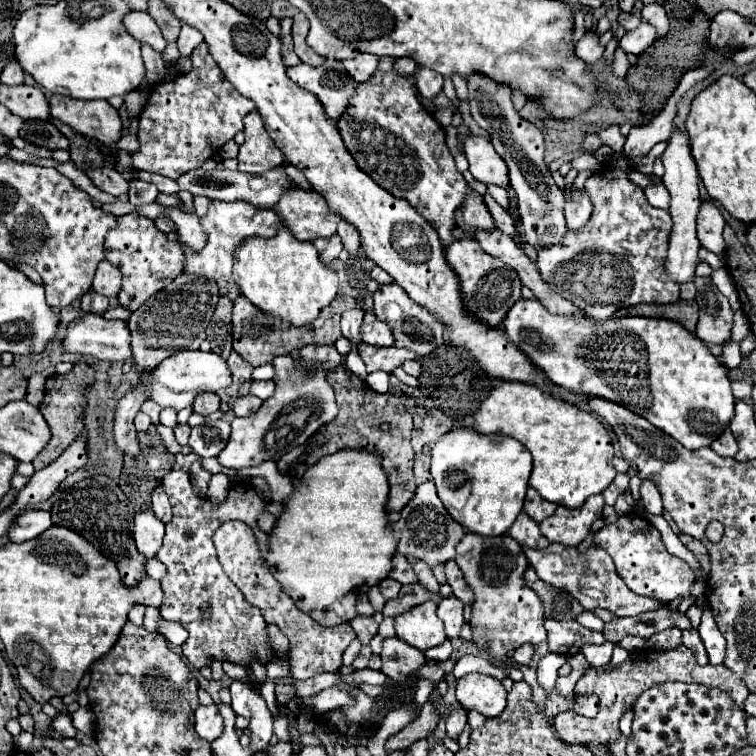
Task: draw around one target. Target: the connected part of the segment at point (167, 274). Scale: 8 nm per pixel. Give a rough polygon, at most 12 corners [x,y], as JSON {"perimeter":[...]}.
{"perimeter":[[118,217],[104,241],[122,273],[118,301],[136,311],[184,265],[152,219]]}

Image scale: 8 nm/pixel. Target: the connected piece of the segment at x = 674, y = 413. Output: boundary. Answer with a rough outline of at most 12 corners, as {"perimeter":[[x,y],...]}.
{"perimeter":[[552,315],[504,331],[558,387],[686,449],[734,417],[728,369],[676,321]]}

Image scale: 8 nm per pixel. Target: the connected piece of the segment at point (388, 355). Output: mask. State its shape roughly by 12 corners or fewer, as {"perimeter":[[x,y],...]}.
{"perimeter":[[358,345],[368,373],[400,367],[416,353],[398,347]]}

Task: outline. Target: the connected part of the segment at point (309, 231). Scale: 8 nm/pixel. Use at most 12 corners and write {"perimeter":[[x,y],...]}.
{"perimeter":[[316,191],[284,193],[278,215],[300,241],[332,237],[340,217]]}

